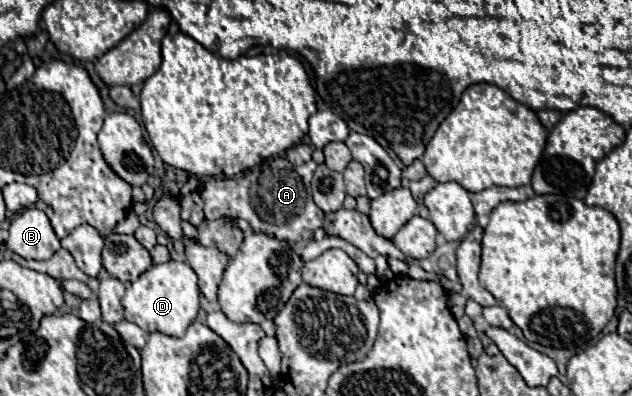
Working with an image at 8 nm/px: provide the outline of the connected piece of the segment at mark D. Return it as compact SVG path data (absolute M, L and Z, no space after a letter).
M168 261L162 265L152 265L150 271L128 283L126 295L122 297L122 307L126 321L134 321L148 333L160 331L170 337L182 337L200 309L198 277L188 263Z

